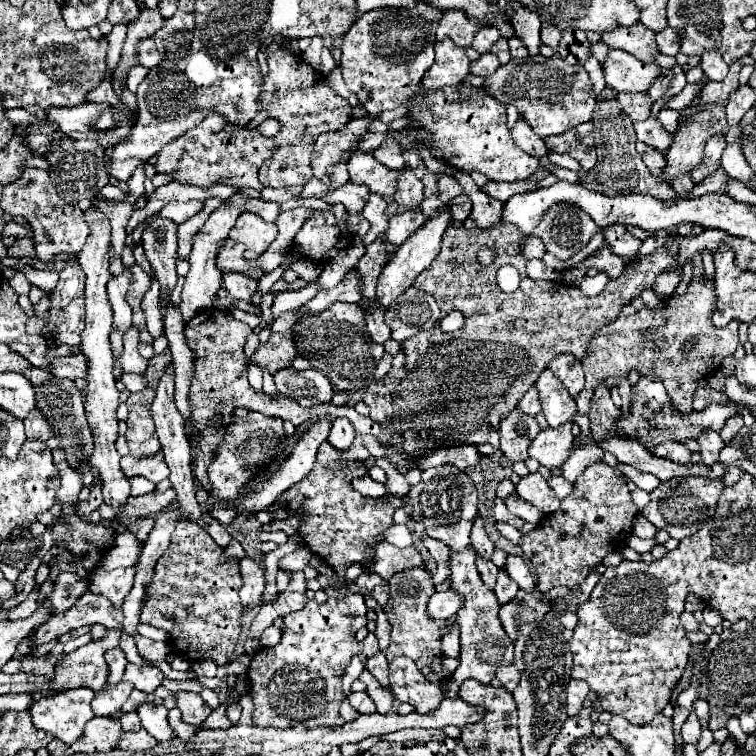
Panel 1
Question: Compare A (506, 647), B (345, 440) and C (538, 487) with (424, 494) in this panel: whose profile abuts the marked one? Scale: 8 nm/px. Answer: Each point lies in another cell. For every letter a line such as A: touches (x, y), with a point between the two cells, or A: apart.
A: touches (461, 549)
B: apart
C: apart

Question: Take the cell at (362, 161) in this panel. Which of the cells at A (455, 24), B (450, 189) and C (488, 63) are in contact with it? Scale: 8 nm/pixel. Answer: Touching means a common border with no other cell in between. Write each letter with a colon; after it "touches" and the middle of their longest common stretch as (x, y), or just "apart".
A: apart
B: apart
C: apart

